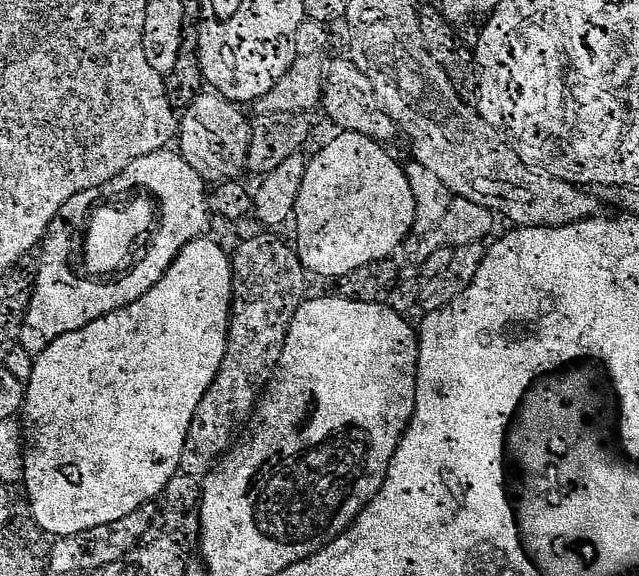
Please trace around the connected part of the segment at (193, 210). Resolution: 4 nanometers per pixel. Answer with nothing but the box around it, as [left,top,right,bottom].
[110,148,208,287]

